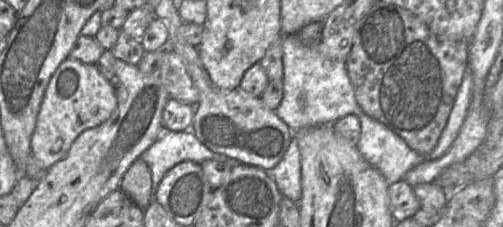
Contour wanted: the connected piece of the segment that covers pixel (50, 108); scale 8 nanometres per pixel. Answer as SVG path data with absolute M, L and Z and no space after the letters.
M67 58L52 75L45 90L31 137L31 150L37 163L49 169L68 154L74 140L85 130L96 127L110 118L117 108L114 85L105 79L95 64Z

